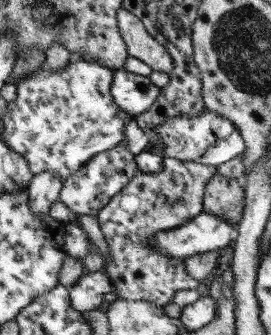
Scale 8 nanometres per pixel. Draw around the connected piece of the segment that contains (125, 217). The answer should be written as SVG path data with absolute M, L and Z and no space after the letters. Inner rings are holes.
M163 157L160 172L146 174L136 171L128 184L95 214L109 250L109 256L101 256L102 266L116 298L152 302L163 307L172 301L178 290L200 289L197 280L184 270L182 258L168 258L148 244L161 230L175 229L182 224L176 220L172 204L180 202L186 208L184 212L189 220L202 211L204 187L216 172L216 167Z

